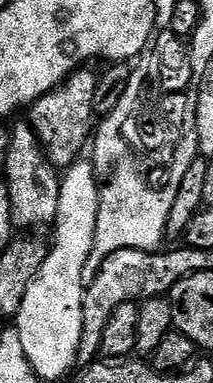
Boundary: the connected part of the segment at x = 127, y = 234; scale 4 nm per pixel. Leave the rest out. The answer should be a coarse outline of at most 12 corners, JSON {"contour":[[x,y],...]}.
{"contour":[[99,190],[84,283],[113,252],[164,245],[177,190]]}

